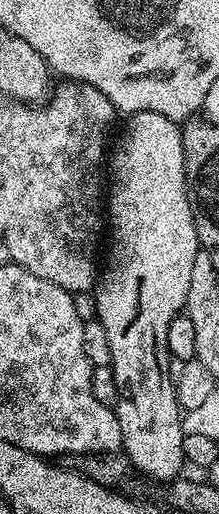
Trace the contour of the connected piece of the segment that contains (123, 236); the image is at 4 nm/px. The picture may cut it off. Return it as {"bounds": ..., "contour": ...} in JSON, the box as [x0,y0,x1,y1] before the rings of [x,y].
{"bounds":[93,112,200,484],"contour":[[[136,112],[125,119],[126,127],[118,138],[118,143],[113,143],[112,153],[108,158],[108,238],[110,234],[110,259],[105,259],[104,269],[96,282],[93,291],[95,300],[96,321],[104,328],[104,336],[108,336],[108,348],[110,349],[110,364],[116,388],[118,389],[118,405],[116,413],[120,432],[122,433],[122,450],[130,465],[135,471],[147,474],[163,484],[179,477],[183,473],[184,459],[182,457],[182,414],[177,400],[175,380],[171,378],[170,366],[172,359],[168,350],[168,324],[185,307],[188,296],[188,284],[192,284],[192,264],[196,264],[196,256],[200,253],[198,237],[196,236],[196,224],[194,213],[190,207],[190,195],[186,192],[186,165],[184,164],[184,144],[179,123],[173,122],[168,116],[160,116],[160,112]]]}

